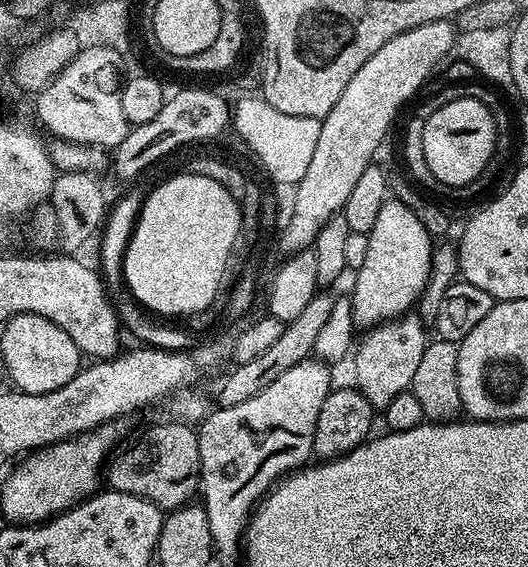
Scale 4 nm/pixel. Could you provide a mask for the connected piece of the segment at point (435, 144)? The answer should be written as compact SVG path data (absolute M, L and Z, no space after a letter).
M459 99L442 105L428 119L424 120L422 131L422 150L430 173L440 185L448 189L459 188L474 182L489 169L488 162L496 150L496 127L490 109L482 101Z

